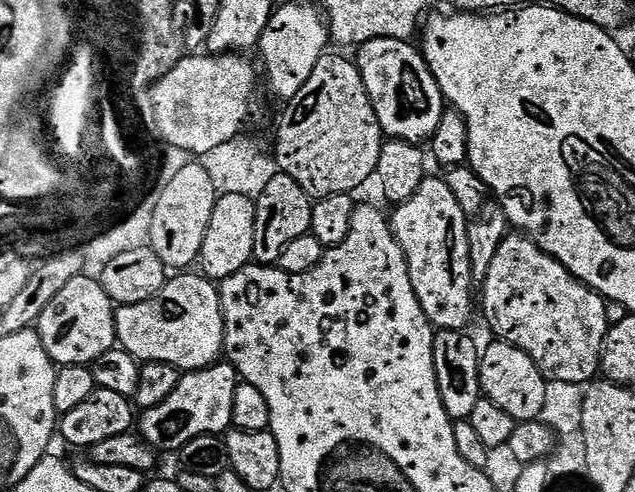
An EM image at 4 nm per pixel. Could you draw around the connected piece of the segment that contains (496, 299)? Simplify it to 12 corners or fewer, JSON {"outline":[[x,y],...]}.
{"outline":[[521,233],[480,283],[547,380],[599,374],[607,300]]}

